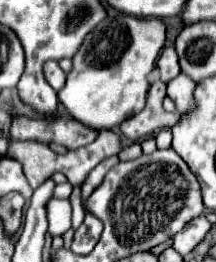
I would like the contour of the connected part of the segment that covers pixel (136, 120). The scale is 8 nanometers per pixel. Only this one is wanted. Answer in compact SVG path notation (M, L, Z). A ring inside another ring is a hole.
M160 80L154 82L148 90L144 110L138 112L136 116L132 116L130 120L122 122L120 132L130 140L140 140L142 136L148 136L156 130L172 128L176 124L176 120L180 118L180 114L178 112L166 112L162 108L164 96L166 96L166 84Z

